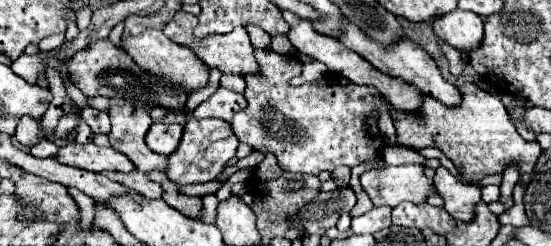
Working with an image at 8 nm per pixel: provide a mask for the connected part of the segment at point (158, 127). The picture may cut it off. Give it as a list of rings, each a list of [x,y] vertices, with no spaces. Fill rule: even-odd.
[[[152,123],[150,131],[146,133],[146,143],[156,153],[172,155],[180,143],[180,137],[182,137],[182,125],[178,125],[178,123],[172,123],[172,125]]]

